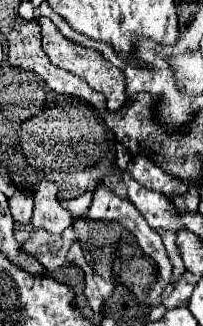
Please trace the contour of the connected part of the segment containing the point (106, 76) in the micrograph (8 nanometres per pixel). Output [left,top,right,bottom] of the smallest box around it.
[38,16,126,110]

